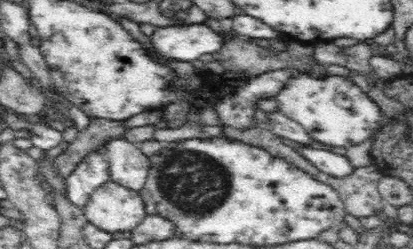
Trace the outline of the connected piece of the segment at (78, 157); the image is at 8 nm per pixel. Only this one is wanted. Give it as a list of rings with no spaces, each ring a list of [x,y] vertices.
[[[91,118],[89,130],[79,132],[77,138],[69,144],[69,148],[57,158],[57,162],[53,160],[53,168],[55,172],[65,172],[69,174],[89,152],[93,150],[101,150],[105,148],[105,144],[111,138],[125,138],[125,132],[129,128],[123,126],[123,122],[111,122],[111,120],[95,120]]]

